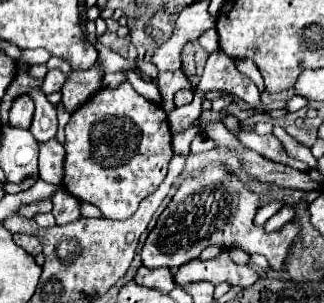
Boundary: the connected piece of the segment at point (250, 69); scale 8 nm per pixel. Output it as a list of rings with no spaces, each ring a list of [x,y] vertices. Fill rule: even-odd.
[[[236,60],[236,68],[238,68],[242,74],[246,74],[260,90],[264,90],[262,76],[260,76],[260,72],[258,72],[258,68],[256,68],[256,64],[254,64],[252,60]]]

